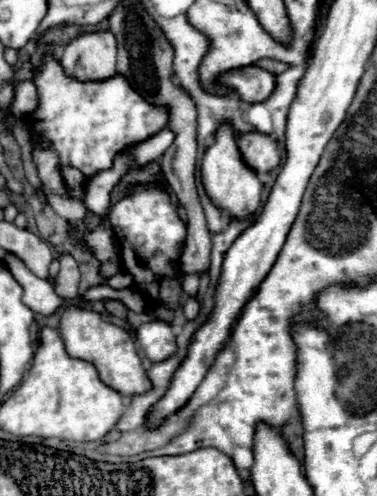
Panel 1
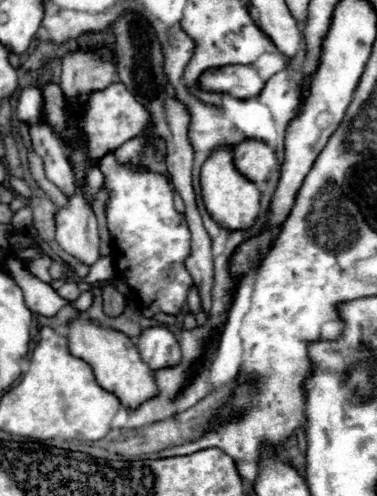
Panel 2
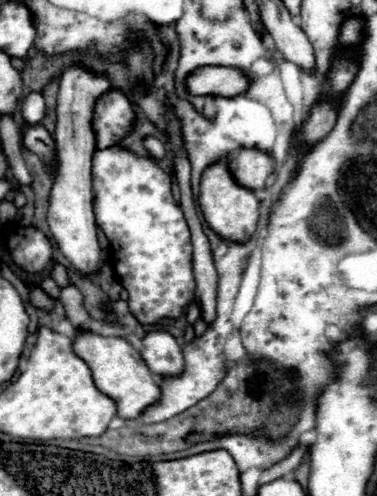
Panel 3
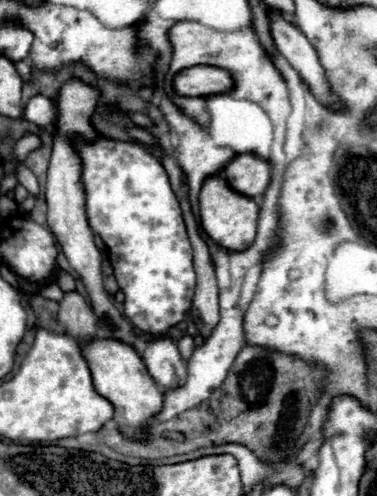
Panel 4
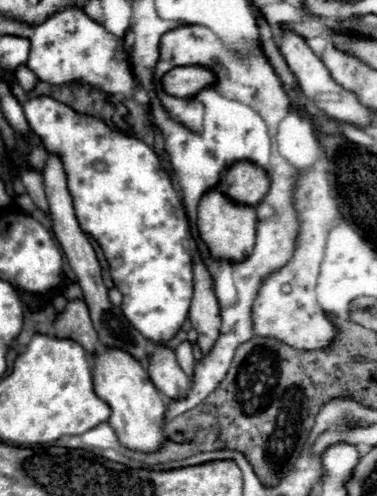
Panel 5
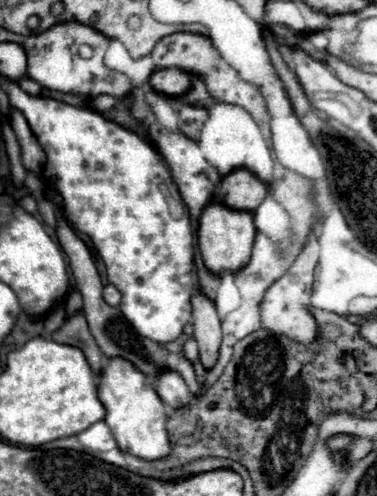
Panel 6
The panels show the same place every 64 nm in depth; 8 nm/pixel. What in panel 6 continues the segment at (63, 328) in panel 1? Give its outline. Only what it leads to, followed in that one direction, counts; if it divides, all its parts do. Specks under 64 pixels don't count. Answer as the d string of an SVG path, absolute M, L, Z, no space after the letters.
M122 356L108 358L104 372L98 374L98 398L106 406L104 422L110 426L118 446L144 460L160 460L170 454L166 432L166 406L154 390L154 384L132 362Z

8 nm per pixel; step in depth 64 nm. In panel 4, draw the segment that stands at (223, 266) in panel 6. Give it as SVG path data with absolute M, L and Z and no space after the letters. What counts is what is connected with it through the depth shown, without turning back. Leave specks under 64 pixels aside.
M208 176L202 184L200 192L200 220L202 228L208 236L212 236L222 248L248 248L256 236L256 222L258 222L258 204L254 198L248 198L236 190L230 188L230 184L216 176Z

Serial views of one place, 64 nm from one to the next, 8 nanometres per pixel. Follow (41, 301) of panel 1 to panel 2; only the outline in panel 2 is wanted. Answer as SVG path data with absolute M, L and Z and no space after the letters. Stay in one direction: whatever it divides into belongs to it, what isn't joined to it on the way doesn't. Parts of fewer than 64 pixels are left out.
M8 256L6 268L12 274L12 278L16 280L16 284L22 288L24 302L34 314L54 316L64 304L68 304L62 296L58 296L58 292L50 284L38 280L34 274L30 274L20 258Z

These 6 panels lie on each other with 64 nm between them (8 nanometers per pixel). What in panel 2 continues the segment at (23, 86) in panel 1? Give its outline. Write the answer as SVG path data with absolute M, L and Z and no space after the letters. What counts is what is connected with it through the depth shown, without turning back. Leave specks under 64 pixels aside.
M27 87L18 95L16 116L34 118L26 122L40 122L42 118L42 91L39 87Z

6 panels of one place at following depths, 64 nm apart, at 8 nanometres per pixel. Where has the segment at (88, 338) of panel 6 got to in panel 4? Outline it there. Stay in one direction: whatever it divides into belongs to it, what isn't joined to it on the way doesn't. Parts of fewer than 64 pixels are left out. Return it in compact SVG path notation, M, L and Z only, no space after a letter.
M66 292L62 302L60 302L60 312L58 312L58 320L62 324L66 324L66 332L80 338L80 340L88 340L94 338L94 324L96 318L92 314L92 310L88 308L86 300L78 294L78 292Z

